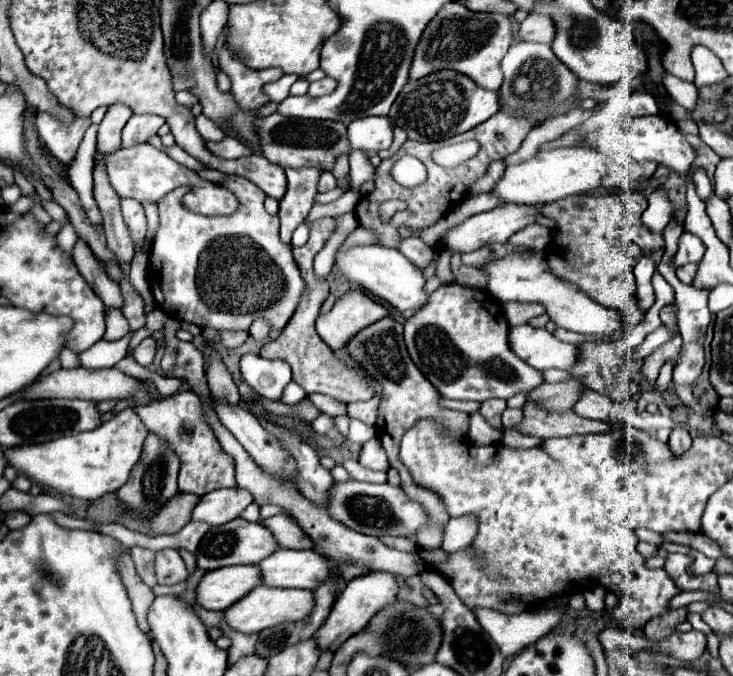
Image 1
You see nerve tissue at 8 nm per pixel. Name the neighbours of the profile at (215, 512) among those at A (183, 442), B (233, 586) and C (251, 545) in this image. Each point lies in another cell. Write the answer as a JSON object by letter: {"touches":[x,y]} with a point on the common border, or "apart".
{"A":{"touches":[218,488]},"B":"apart","C":{"touches":[225,522]}}

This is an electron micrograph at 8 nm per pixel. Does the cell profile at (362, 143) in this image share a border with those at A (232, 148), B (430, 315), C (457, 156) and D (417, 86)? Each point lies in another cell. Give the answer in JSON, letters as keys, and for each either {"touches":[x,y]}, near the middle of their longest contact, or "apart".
{"A":"apart","B":"apart","C":"apart","D":{"touches":[390,120]}}

